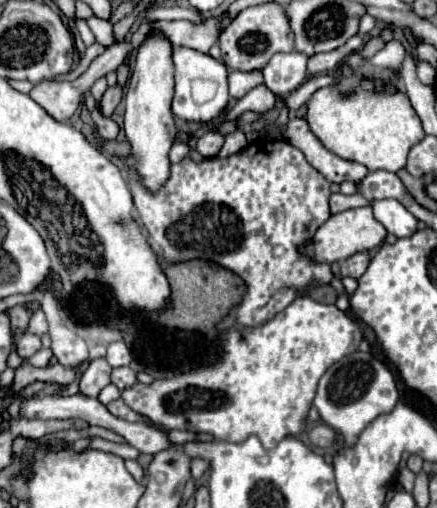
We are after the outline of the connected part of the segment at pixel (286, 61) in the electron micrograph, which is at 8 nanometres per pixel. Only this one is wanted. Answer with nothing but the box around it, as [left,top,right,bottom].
[262,52,308,96]

